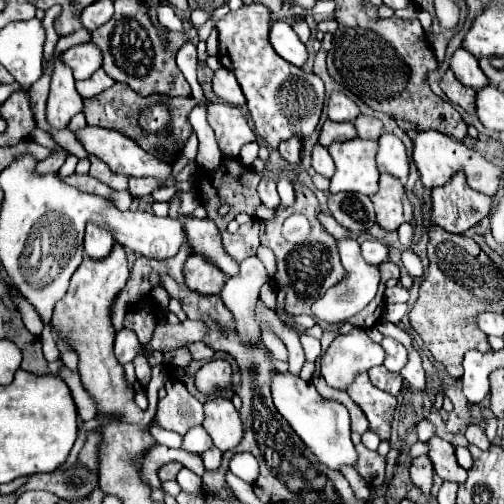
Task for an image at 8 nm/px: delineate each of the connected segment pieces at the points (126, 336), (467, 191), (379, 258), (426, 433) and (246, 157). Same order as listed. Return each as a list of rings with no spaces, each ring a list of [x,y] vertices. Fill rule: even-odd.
[[[127,328],[117,332],[117,336],[115,336],[115,358],[119,364],[131,362],[139,352],[141,352],[141,344],[139,344],[135,332],[131,332]]]
[[[455,172],[445,186],[433,188],[431,198],[431,220],[443,230],[455,234],[463,234],[491,212],[491,198],[471,190],[463,172]]]
[[[367,240],[367,242],[361,244],[361,254],[363,254],[363,258],[365,258],[367,262],[379,266],[381,262],[387,260],[389,248],[387,248],[383,242],[379,242],[379,240]]]
[[[421,420],[419,424],[415,424],[415,432],[421,442],[427,442],[431,436],[435,436],[435,426],[429,420]]]
[[[249,142],[247,146],[243,146],[243,150],[241,150],[241,154],[239,154],[239,160],[241,160],[245,166],[251,166],[255,158],[257,158],[257,142]]]

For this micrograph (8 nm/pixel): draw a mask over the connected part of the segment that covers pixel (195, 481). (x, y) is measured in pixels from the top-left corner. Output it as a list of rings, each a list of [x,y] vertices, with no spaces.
[[[185,467],[179,471],[176,480],[182,490],[187,493],[195,496],[199,496],[203,493],[201,477]]]

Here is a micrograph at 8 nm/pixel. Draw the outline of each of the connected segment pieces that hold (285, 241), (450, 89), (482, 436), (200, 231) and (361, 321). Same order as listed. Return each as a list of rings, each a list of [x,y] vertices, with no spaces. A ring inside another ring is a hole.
[[[299,136],[289,138],[287,142],[279,144],[279,154],[283,160],[287,160],[295,172],[293,186],[295,186],[295,202],[293,206],[279,206],[275,212],[275,218],[263,220],[263,238],[261,244],[271,248],[277,258],[277,286],[287,288],[285,298],[285,310],[289,314],[311,314],[311,304],[325,294],[325,290],[339,282],[345,276],[345,270],[339,262],[339,248],[337,240],[323,228],[319,222],[319,202],[315,194],[301,182],[299,178],[299,152],[301,152],[301,140]]]
[[[447,70],[443,74],[443,78],[439,80],[439,86],[447,94],[449,102],[459,104],[469,114],[475,114],[475,90],[469,88],[469,86],[463,86],[461,82],[457,82],[457,78],[453,76],[451,70]]]
[[[469,424],[469,426],[467,426],[467,430],[465,430],[465,436],[467,436],[469,444],[479,446],[481,450],[487,450],[487,448],[491,446],[491,442],[489,442],[487,434],[483,432],[483,428],[481,428],[479,424]]]
[[[191,216],[183,218],[185,222],[185,232],[187,232],[187,240],[191,244],[191,248],[195,250],[195,254],[209,258],[211,264],[215,264],[219,270],[223,270],[223,274],[227,278],[233,278],[235,274],[239,274],[239,262],[235,262],[225,250],[223,250],[223,242],[221,242],[221,234],[217,230],[217,226],[211,220],[197,220]]]
[[[385,284],[379,286],[379,292],[377,292],[377,298],[361,310],[361,314],[353,316],[349,322],[353,322],[357,328],[371,328],[377,324],[377,320],[381,318],[383,314],[383,306],[385,306],[385,300],[383,300],[383,290],[385,290]]]

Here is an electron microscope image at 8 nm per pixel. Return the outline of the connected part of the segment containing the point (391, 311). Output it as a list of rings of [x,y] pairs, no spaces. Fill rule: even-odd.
[[[389,304],[385,308],[385,320],[393,322],[393,324],[399,324],[407,312],[409,312],[407,304]]]

